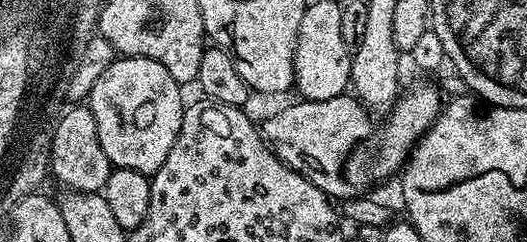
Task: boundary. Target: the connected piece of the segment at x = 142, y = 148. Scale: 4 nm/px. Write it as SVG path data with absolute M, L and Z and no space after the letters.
M121 56L114 59L113 64L107 66L107 70L103 70L103 74L99 74L99 82L95 82L95 86L89 91L87 106L95 114L95 126L99 130L99 142L103 146L103 154L107 154L113 168L139 170L143 175L152 177L153 173L159 170L159 166L163 166L167 154L171 154L171 146L175 146L175 138L179 134L179 126L183 122L183 114L186 110L186 105L181 104L181 92L183 92L182 85L177 84L175 78L171 78L171 74L167 74L167 70L163 70L163 66L159 66L159 62L142 56Z

